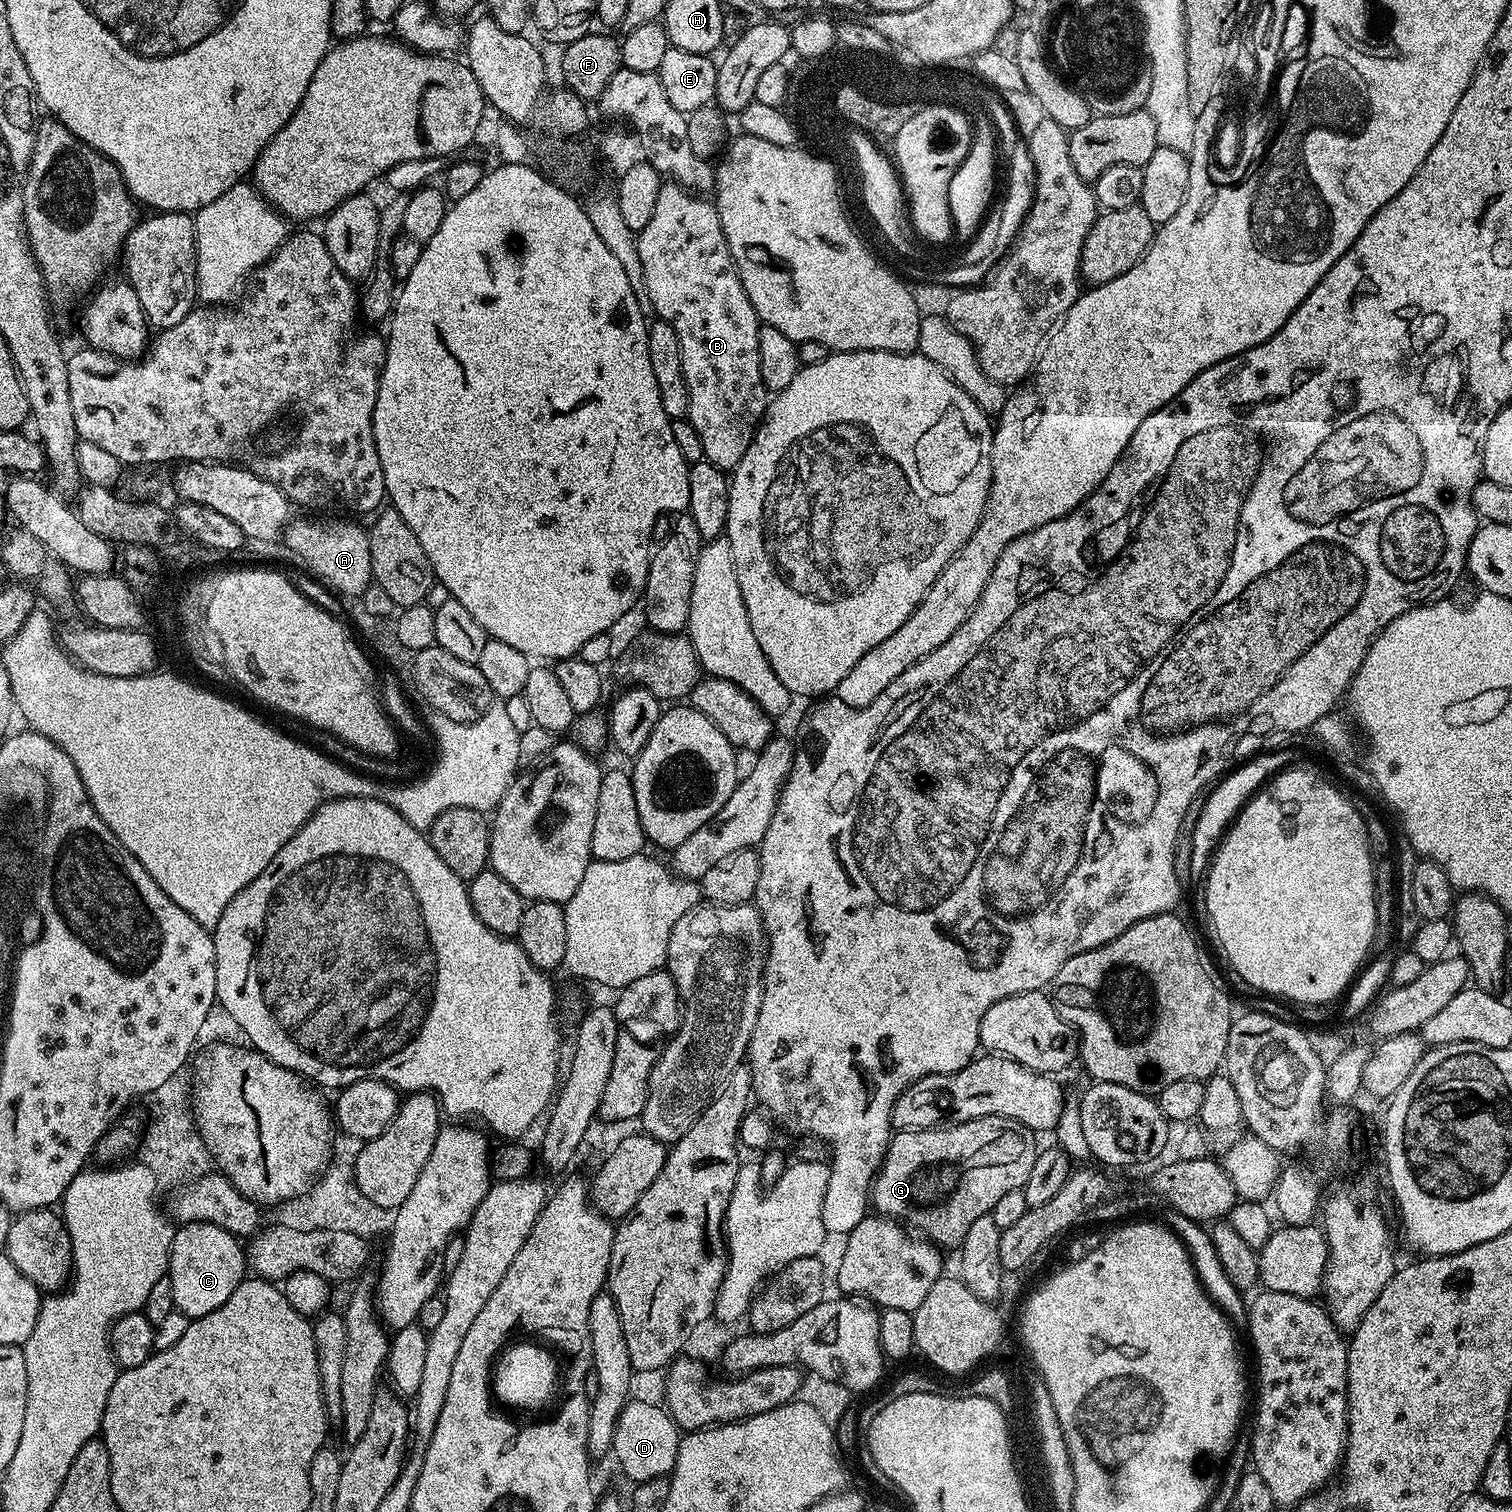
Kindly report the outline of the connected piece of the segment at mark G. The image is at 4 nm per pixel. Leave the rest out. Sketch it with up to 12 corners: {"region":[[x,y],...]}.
{"region":[[1005,1116],[897,1131],[871,1207],[941,1249],[1023,1188]]}

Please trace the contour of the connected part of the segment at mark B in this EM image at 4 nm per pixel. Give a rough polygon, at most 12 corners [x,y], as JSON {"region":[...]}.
{"region":[[661,183],[636,238],[704,459],[768,411],[756,316],[711,199]]}

